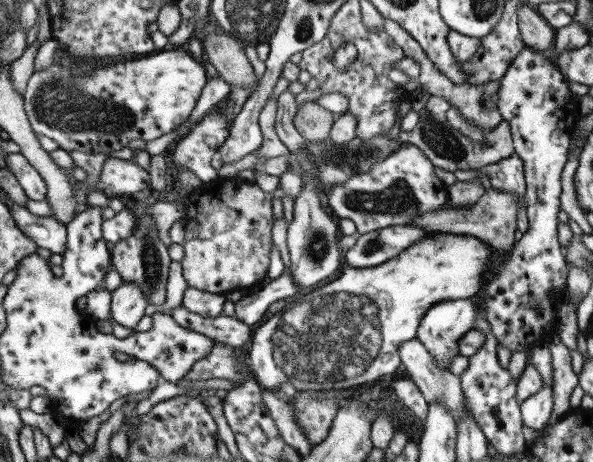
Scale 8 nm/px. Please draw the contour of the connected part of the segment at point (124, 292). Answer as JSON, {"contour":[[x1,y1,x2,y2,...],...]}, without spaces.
{"contour":[[131,282,121,283,109,295,111,320,123,328,134,328,144,316,145,307,151,305,147,302,147,297,141,294,141,289,137,288,137,284,131,284]]}

